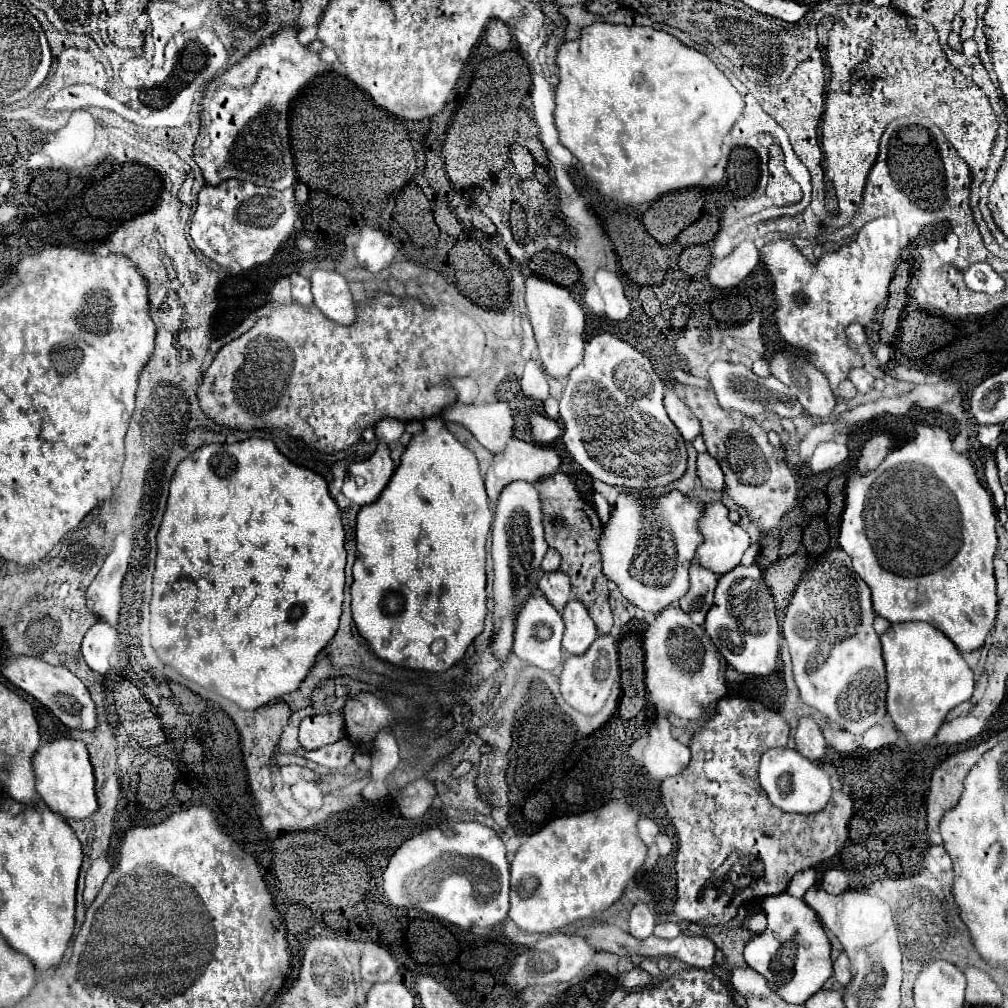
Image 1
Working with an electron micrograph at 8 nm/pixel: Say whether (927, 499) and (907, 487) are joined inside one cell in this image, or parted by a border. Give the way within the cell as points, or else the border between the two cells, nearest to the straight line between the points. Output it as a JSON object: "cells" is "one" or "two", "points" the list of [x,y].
{"cells":"one","points":[[917,495]]}

